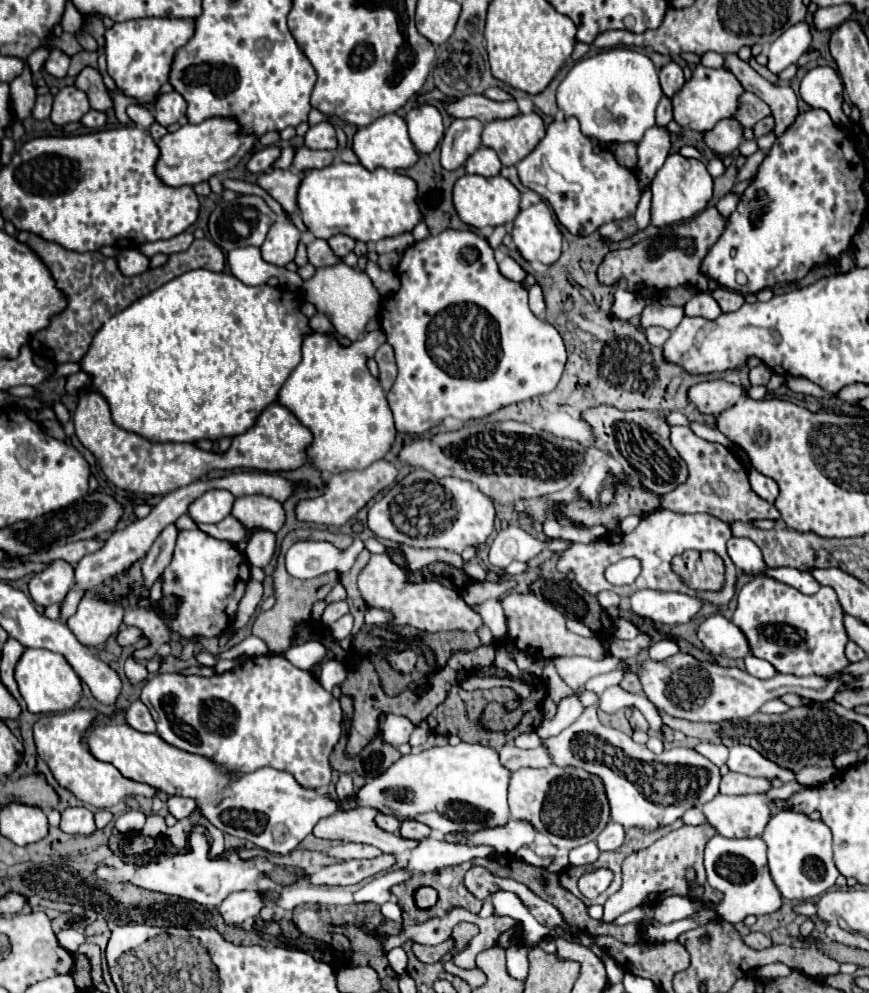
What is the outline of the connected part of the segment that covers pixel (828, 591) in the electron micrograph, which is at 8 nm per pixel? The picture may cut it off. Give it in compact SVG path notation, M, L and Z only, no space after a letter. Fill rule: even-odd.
M756 575L740 589L738 605L730 621L742 629L744 637L748 637L750 653L770 661L778 673L796 677L832 677L836 673L842 675L850 665L844 655L848 643L844 611L832 587L820 587L816 595L804 595L772 577Z

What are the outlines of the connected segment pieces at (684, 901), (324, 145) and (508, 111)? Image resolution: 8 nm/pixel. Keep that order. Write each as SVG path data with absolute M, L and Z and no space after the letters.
M672 895L664 897L664 901L660 901L654 907L654 919L662 921L662 923L670 923L670 921L678 921L688 917L690 913L694 913L700 905L694 905L692 899L687 896Z
M322 121L314 127L308 129L308 133L304 135L304 145L308 149L336 149L336 129L332 123Z
M468 95L444 107L452 117L474 117L474 119L480 119L482 123L490 123L494 119L510 119L510 117L520 115L516 99L498 103L498 101L486 99L484 95Z

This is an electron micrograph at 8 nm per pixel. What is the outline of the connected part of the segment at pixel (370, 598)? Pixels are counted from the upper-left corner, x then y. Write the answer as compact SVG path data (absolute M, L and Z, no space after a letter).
M386 553L372 555L368 565L358 575L358 591L368 607L384 609L392 613L388 625L392 627L416 627L426 633L438 631L478 631L482 627L482 617L464 603L464 599L450 587L438 581L410 581L408 573L400 569Z

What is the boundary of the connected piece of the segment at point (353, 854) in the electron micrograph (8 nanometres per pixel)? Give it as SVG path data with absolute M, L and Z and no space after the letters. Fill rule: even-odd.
M340 843L340 845L334 845L328 851L328 855L348 861L348 859L374 859L374 857L382 855L382 851L376 849L374 845L366 845L366 843Z

